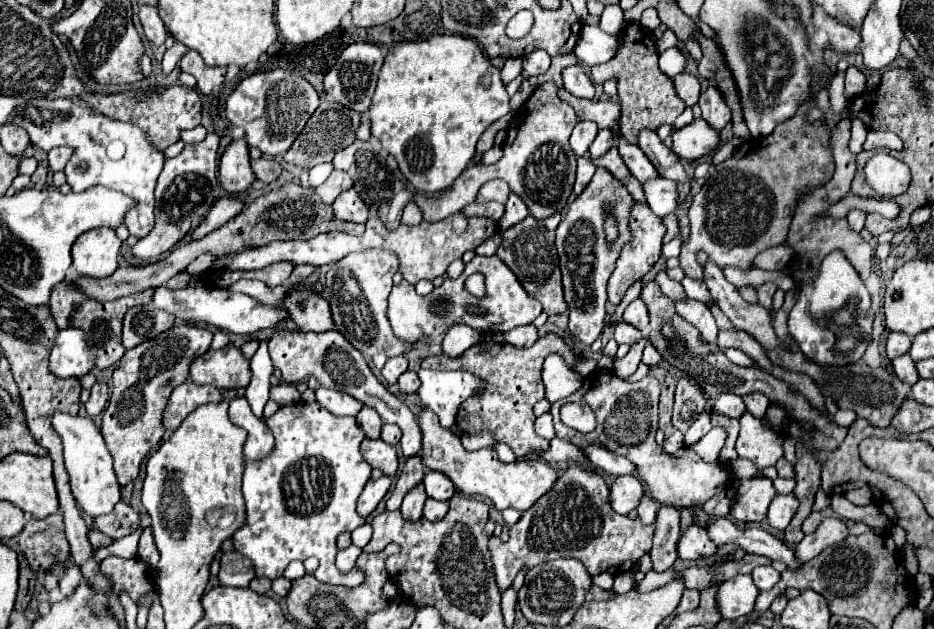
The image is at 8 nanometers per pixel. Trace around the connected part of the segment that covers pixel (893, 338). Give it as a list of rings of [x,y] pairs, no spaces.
[[[889,333],[887,337],[887,357],[895,359],[899,355],[905,355],[911,347],[911,337],[905,333]]]

